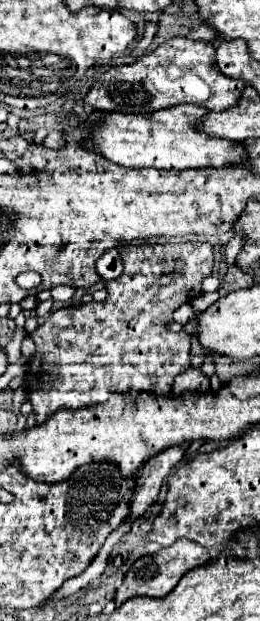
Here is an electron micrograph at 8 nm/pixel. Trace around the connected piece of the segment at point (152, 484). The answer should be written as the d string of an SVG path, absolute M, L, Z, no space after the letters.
M187 445L171 447L169 451L161 451L161 455L155 455L141 467L141 477L137 479L137 487L133 489L131 515L127 517L129 523L143 517L143 513L157 501L163 479L183 459L185 451L187 451Z

